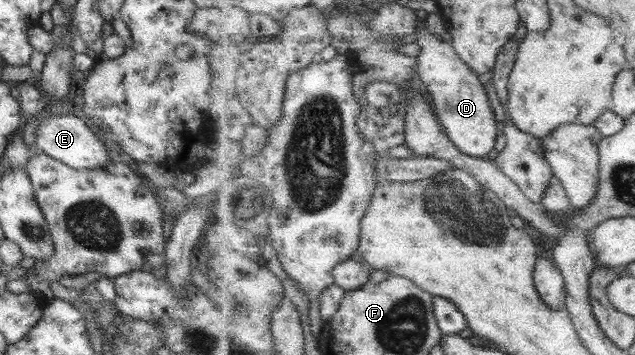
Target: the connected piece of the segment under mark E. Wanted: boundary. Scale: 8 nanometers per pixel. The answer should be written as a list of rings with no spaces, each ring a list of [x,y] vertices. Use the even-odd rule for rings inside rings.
[[[54,115],[40,121],[35,130],[34,142],[42,153],[74,170],[111,169],[118,164],[115,158],[111,159],[104,143],[90,131],[84,121],[74,115]]]

